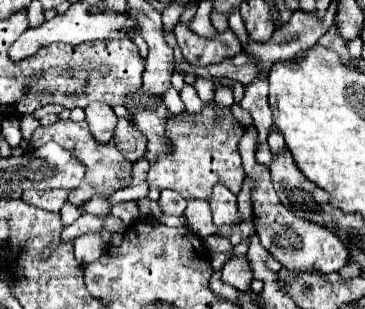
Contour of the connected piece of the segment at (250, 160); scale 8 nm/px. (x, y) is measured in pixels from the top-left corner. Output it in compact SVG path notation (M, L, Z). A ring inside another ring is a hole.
M248 127L244 137L242 137L242 141L240 141L240 155L242 155L244 171L254 183L254 189L252 189L252 211L254 211L254 227L256 227L256 233L260 237L260 243L288 271L320 271L320 273L340 271L348 263L346 247L342 245L342 241L332 231L322 229L320 225L312 225L310 221L298 219L292 211L288 211L280 203L280 199L278 199L278 195L276 195L276 191L272 187L272 179L270 179L268 167L256 163L256 159L254 159L256 137L258 137L256 129Z

